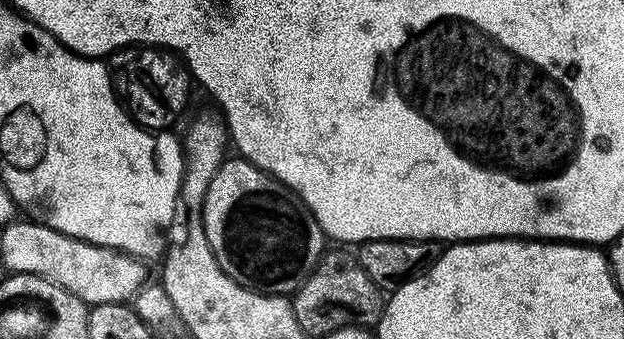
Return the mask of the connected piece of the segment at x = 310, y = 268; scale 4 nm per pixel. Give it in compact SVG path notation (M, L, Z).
M241 157L227 158L220 165L212 185L208 185L208 197L204 197L202 216L204 233L208 233L208 245L212 245L220 269L224 269L232 281L259 291L262 295L293 296L299 285L314 271L315 265L322 260L328 247L322 226L304 205L304 201L283 183Z

